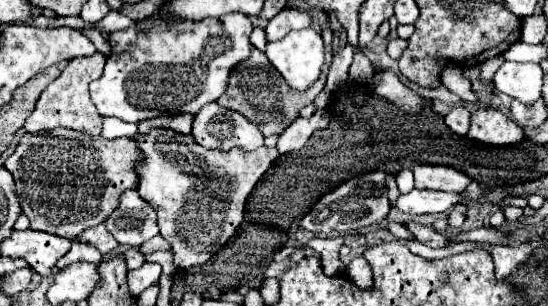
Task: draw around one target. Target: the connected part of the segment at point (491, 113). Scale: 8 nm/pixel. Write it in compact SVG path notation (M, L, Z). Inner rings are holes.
M479 107L471 115L471 127L467 135L489 145L511 145L525 137L523 127L495 107Z

